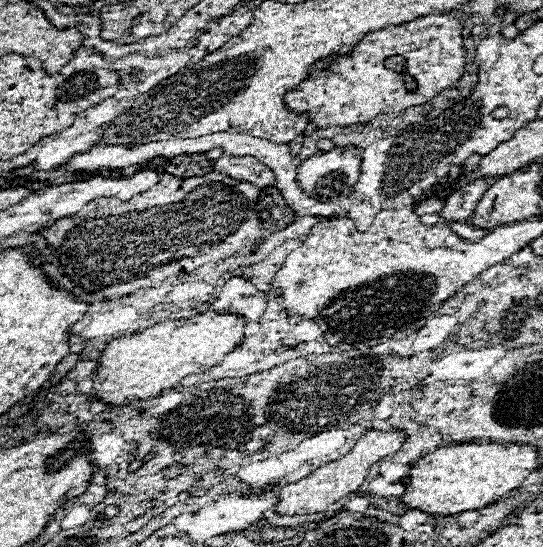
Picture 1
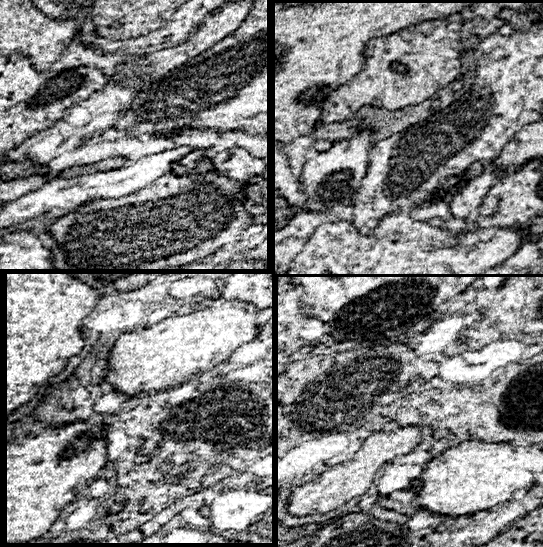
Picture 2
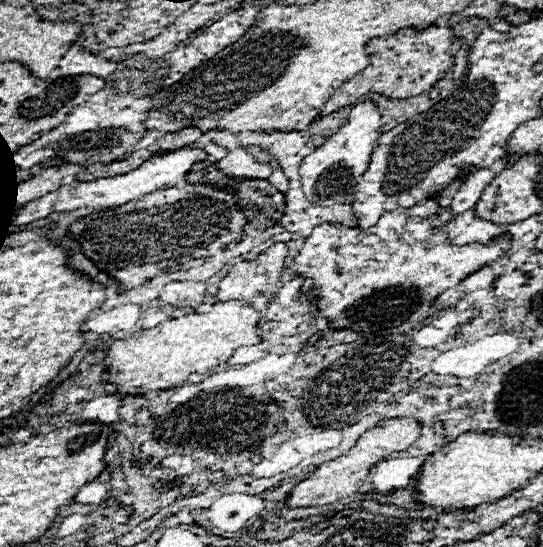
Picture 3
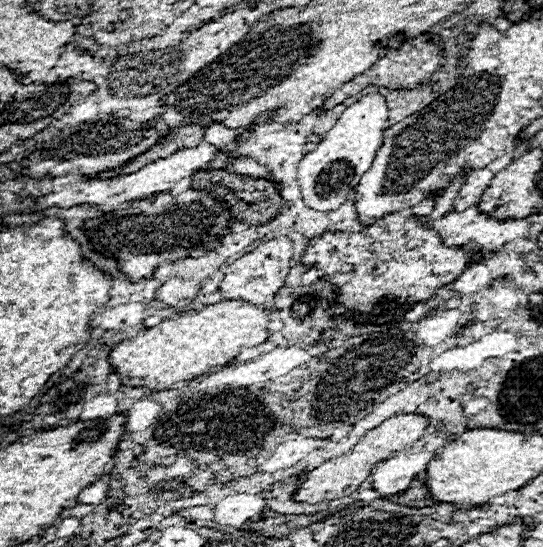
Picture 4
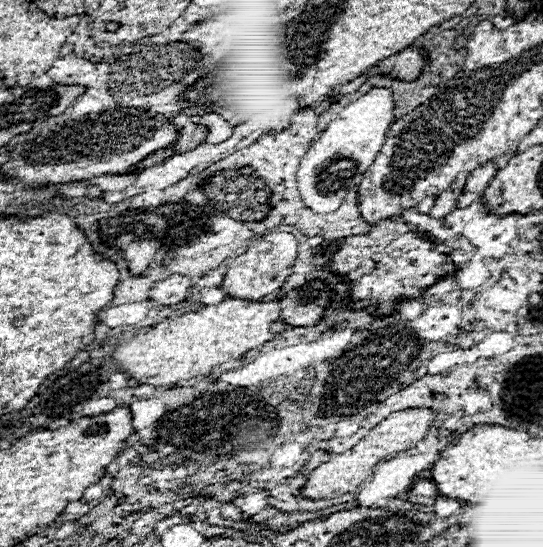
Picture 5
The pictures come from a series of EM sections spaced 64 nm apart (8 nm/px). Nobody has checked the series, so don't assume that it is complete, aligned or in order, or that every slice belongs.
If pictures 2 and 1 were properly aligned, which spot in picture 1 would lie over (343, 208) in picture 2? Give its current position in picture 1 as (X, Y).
(340, 206)

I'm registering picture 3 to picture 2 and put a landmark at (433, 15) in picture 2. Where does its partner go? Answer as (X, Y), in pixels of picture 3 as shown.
(430, 13)

